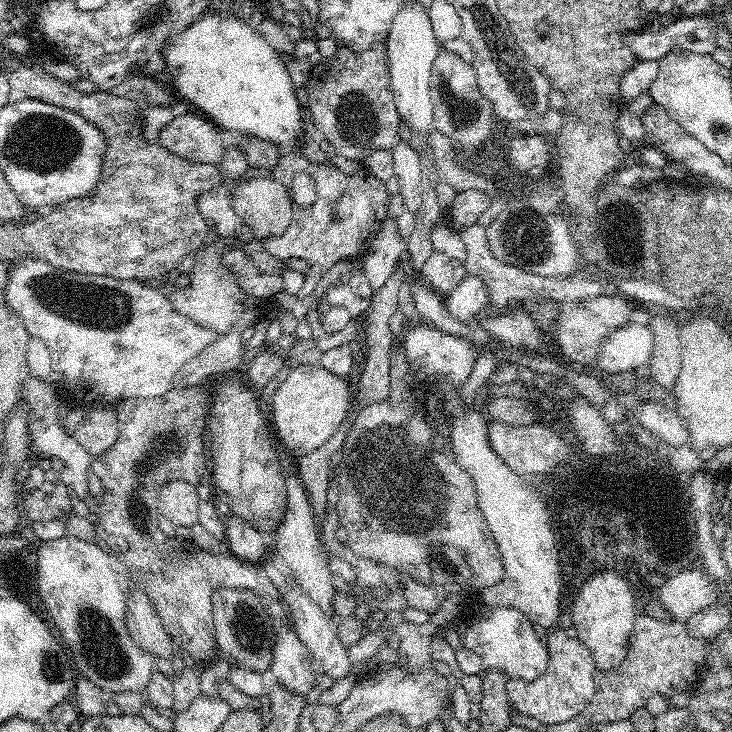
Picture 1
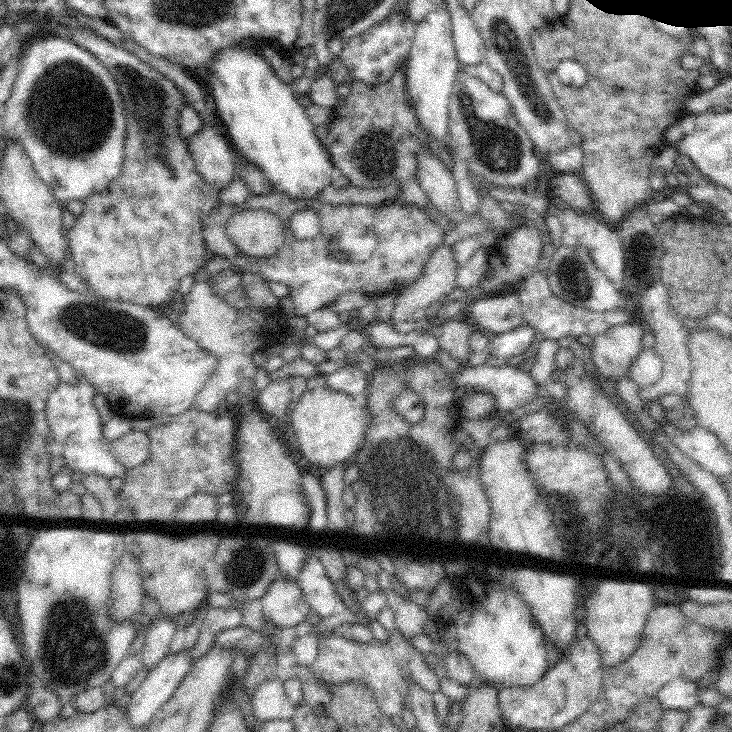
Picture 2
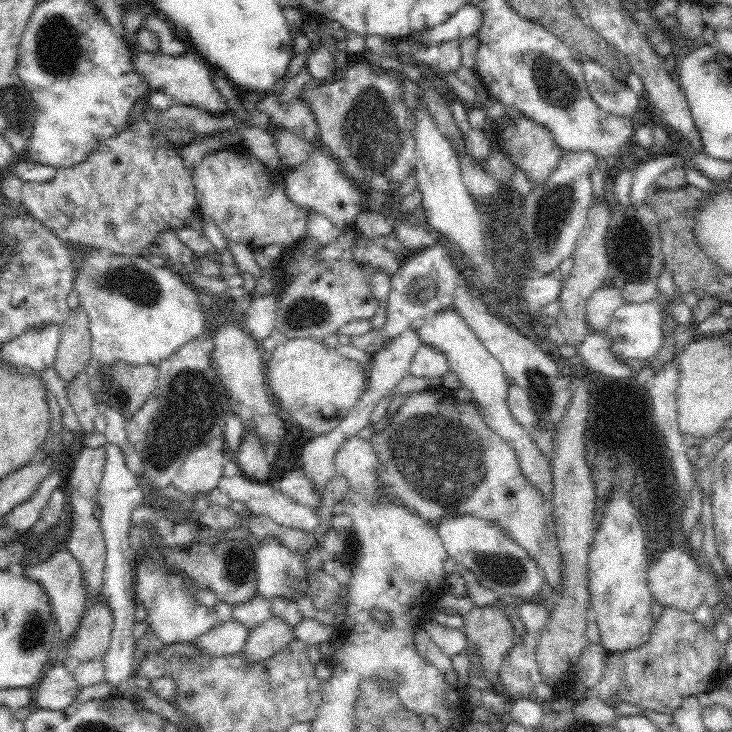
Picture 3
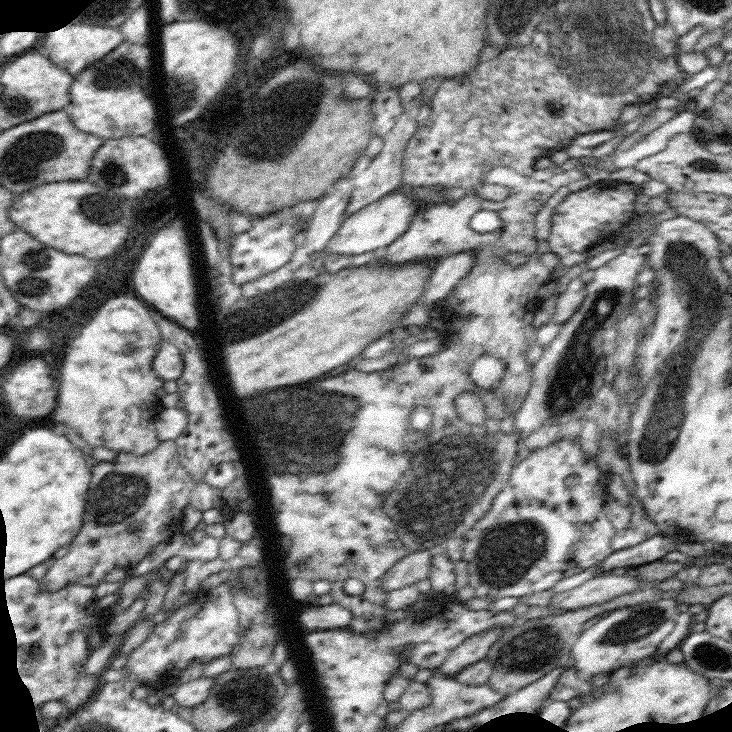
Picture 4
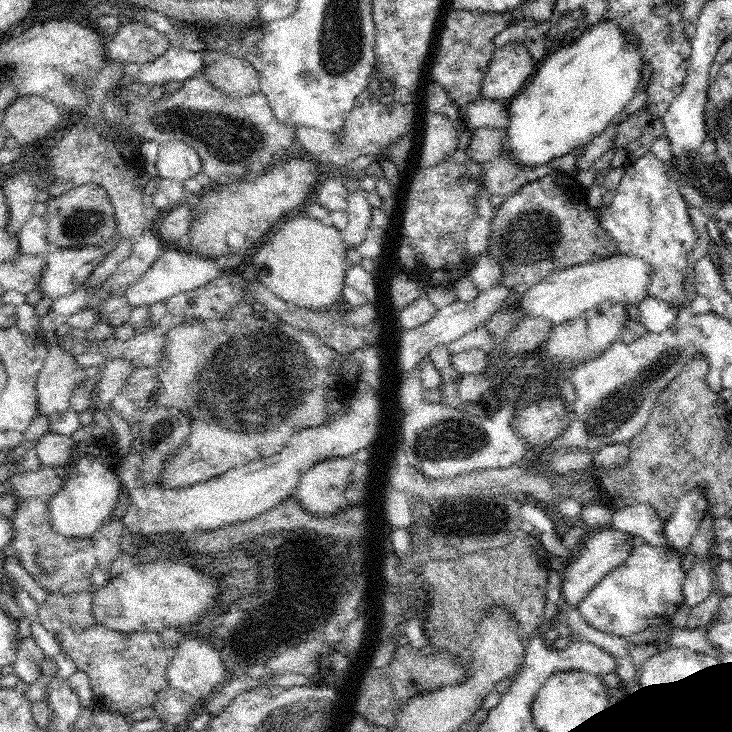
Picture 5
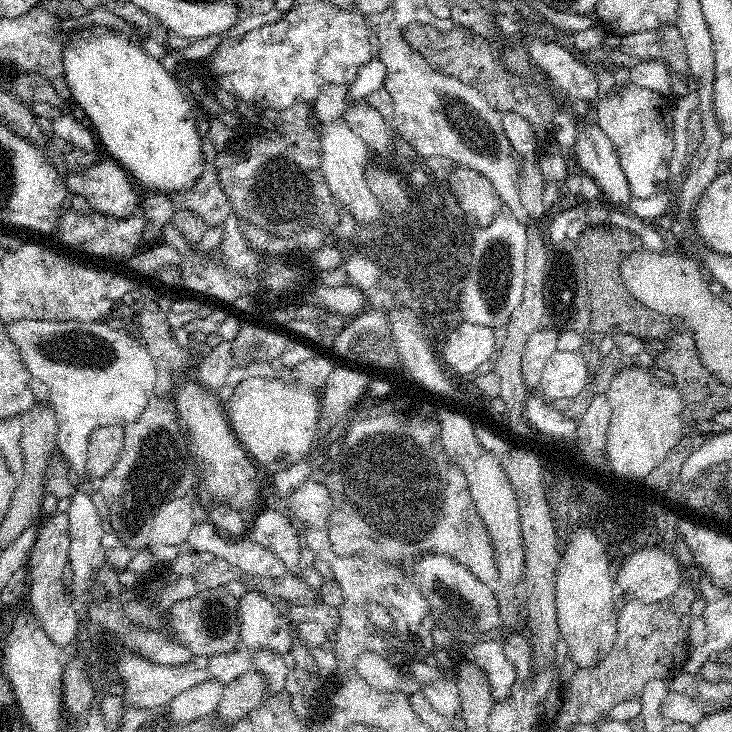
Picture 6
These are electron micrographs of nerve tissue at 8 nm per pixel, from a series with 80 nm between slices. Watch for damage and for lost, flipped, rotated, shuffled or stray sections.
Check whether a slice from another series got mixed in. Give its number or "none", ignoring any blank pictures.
4

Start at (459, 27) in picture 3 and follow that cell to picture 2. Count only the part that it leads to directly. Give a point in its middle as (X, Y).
(469, 45)

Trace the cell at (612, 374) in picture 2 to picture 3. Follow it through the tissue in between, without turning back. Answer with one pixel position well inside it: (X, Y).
(605, 301)

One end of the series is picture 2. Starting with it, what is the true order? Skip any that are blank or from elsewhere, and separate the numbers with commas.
2, 1, 5, 6, 3

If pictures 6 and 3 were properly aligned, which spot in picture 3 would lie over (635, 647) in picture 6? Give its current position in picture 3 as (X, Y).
(671, 652)

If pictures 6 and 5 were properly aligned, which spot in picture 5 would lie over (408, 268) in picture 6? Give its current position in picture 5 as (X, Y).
(450, 352)

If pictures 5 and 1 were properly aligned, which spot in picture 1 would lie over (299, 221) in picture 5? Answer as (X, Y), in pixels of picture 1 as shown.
(272, 399)

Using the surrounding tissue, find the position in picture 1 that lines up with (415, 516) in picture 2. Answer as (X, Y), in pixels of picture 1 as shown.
(399, 493)

